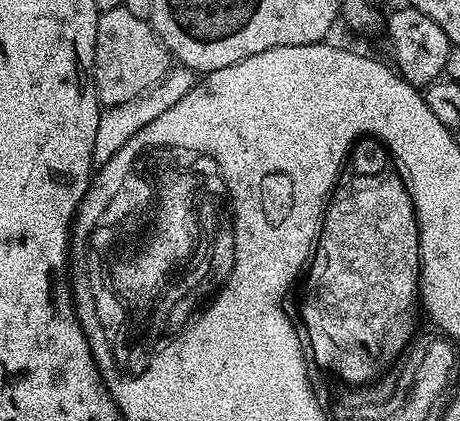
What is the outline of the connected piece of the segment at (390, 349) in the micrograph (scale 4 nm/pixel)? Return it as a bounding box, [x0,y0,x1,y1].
[299,153,421,381]

